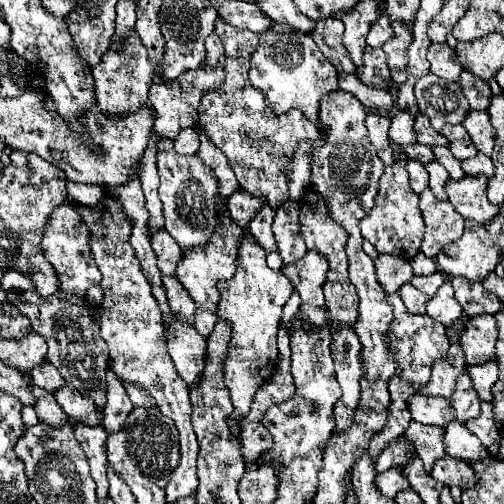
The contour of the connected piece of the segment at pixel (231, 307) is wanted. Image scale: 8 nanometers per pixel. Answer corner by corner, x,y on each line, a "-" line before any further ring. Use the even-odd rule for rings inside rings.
246,237
244,247
240,247
240,263
236,275
230,281
220,281
216,285
220,291
218,317
222,317
232,329
228,353
224,357
224,381
234,407
232,415
228,417
228,427
234,437
240,437
240,419
248,415
256,389
268,381
278,367
276,335
280,331
282,307
294,289
280,271
272,271
266,265
266,253
260,251
260,247
252,247

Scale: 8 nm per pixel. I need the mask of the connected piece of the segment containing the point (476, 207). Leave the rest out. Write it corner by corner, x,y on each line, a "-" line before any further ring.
486,175
464,177
460,181
446,183
448,201
464,219
476,219
478,223
486,223
498,213
498,207
492,205
486,197
486,183

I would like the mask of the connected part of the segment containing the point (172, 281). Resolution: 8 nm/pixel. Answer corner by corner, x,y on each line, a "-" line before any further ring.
164,275
162,283
166,287
166,295
170,301
170,309
178,315
182,315
184,319
190,319
190,323
194,321
194,311
196,311
196,303
194,299
188,295
188,291
184,289
184,285
180,285
180,281
174,275

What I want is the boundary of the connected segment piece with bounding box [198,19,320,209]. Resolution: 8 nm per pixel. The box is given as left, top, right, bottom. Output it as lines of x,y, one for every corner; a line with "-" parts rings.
222,19
216,21
216,35
222,39
226,51
226,81
218,91
210,91
204,95
198,115
200,125
208,131
212,143
228,157
228,163
240,183
240,187
252,195
260,195
278,209
288,201
288,183
284,175
284,167
288,159
292,159
292,151
296,151
300,141
316,139
318,125
308,121
302,111
294,109
284,115
274,115
268,107
268,101
260,91
256,91
248,79
250,57
258,47
258,35
252,31
236,29

